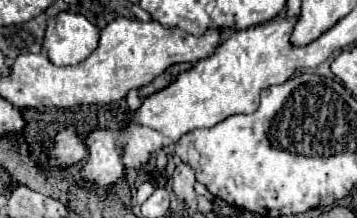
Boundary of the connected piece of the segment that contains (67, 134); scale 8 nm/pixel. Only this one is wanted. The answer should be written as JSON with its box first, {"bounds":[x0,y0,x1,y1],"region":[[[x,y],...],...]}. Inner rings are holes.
{"bounds":[47,126,87,166],"region":[[[73,126],[63,128],[55,138],[53,138],[53,148],[47,158],[47,166],[69,166],[79,160],[83,160],[87,154],[87,146],[83,140],[77,138],[77,132]]]}

